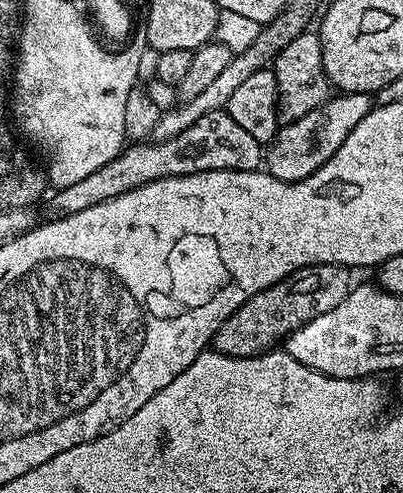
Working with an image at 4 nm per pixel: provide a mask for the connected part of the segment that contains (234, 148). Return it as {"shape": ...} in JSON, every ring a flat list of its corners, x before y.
{"shape":[[217,110,208,112,208,116,200,116,196,124,184,128,180,136,172,136,172,140,147,140,139,146,127,145,122,153,104,164,104,168,92,172,92,176,84,176,84,180,79,180,76,184,68,184,68,188,54,190,52,196,54,206,58,209,55,211,59,215,75,214,161,178,188,176,213,170,257,170,263,162,263,143,256,141,244,128,240,128,240,124,236,124,236,120,232,120,232,116,225,110]]}

